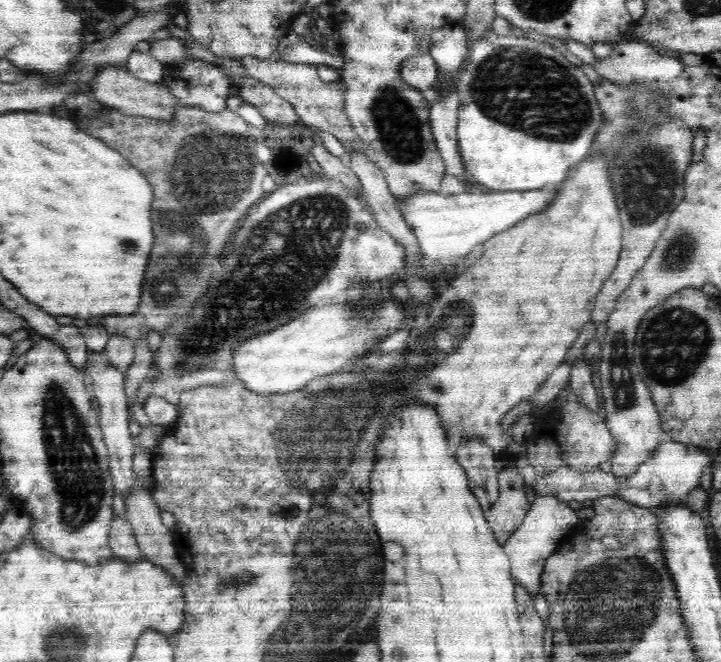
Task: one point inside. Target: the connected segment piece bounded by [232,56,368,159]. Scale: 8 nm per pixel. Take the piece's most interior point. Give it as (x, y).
(319, 104)

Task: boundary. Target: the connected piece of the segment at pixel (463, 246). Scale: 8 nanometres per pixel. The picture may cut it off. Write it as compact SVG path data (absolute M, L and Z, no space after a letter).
M549 186L542 189L529 191L470 191L466 190L459 194L442 196L439 192L416 192L406 200L397 200L396 207L402 213L406 223L410 225L414 237L418 239L420 249L424 252L424 270L428 274L440 274L454 270L461 260L470 254L476 245L485 243L491 236L514 226L524 217L539 213L551 201L551 198L558 190L558 186Z

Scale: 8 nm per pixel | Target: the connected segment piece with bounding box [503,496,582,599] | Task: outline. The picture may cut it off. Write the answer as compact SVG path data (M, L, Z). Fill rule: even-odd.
M542 496L534 500L518 530L503 544L505 554L510 560L513 579L519 582L533 599L541 592L540 580L546 560L554 554L559 543L574 527L581 524L569 504L554 496Z

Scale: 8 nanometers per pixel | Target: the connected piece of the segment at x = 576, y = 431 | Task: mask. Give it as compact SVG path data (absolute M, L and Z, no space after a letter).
M569 385L560 390L556 400L558 405L552 407L550 412L536 416L533 431L523 443L528 450L522 452L535 468L536 474L549 475L564 465L580 473L587 473L600 467L602 462L611 460L616 441L610 434L601 411L587 410L586 406L577 401L575 390Z

